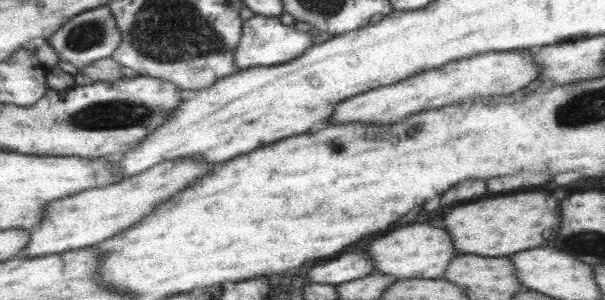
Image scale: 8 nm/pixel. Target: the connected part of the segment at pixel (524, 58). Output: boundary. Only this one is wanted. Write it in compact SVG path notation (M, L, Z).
M528 49L507 52L480 53L478 56L460 58L450 61L440 70L429 70L402 82L374 89L346 99L334 111L331 124L348 124L348 122L368 122L368 124L396 124L414 114L420 114L430 108L442 108L450 104L461 104L466 100L490 98L498 94L512 94L526 84L534 82L540 76L538 64L532 60Z

